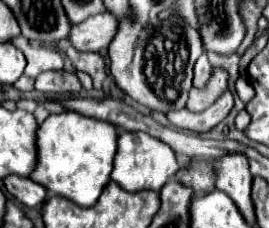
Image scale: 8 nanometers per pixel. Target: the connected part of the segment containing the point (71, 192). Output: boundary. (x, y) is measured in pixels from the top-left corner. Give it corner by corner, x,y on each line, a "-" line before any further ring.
72,111
50,115
38,127
38,167
30,177
44,185
50,195
62,195
80,207
92,207
110,181
116,139
118,131
108,121
84,117

